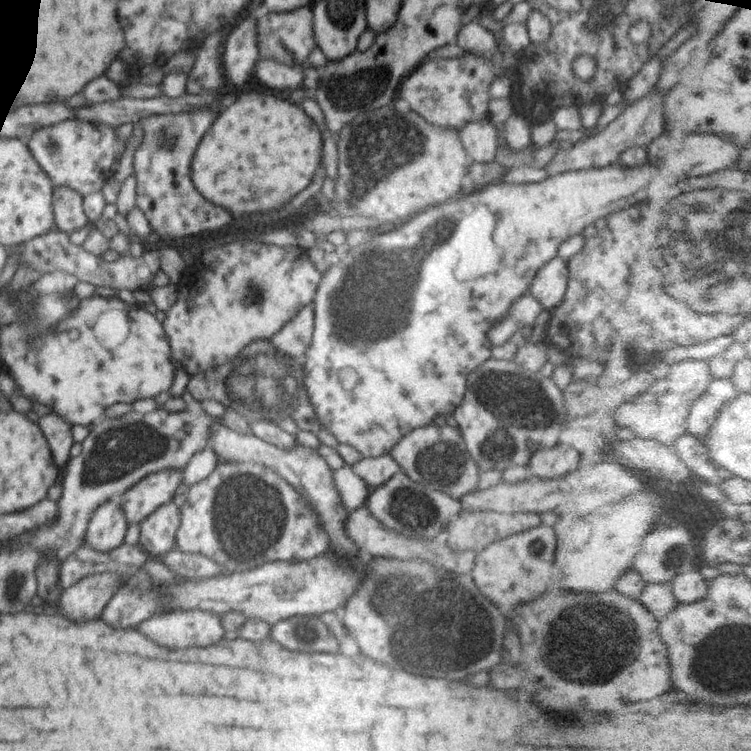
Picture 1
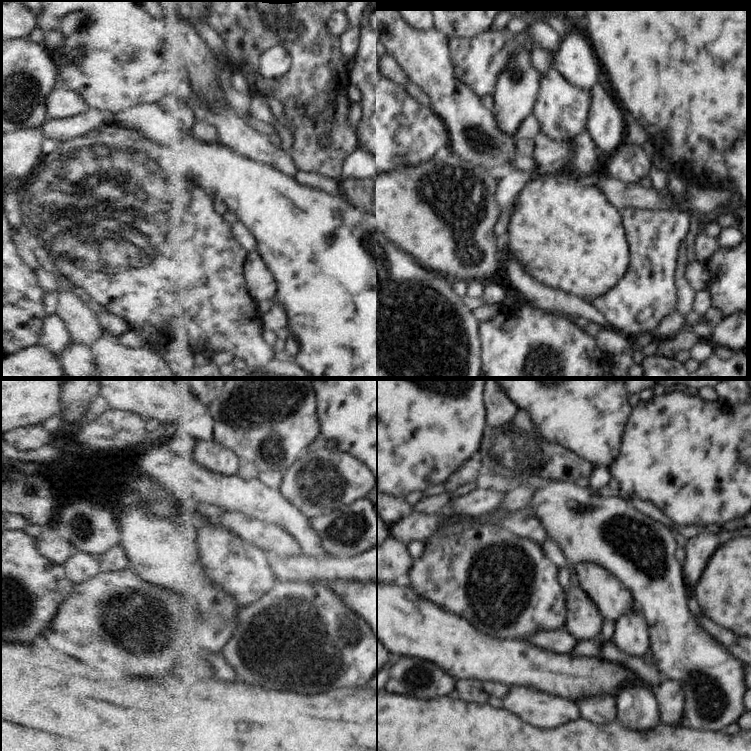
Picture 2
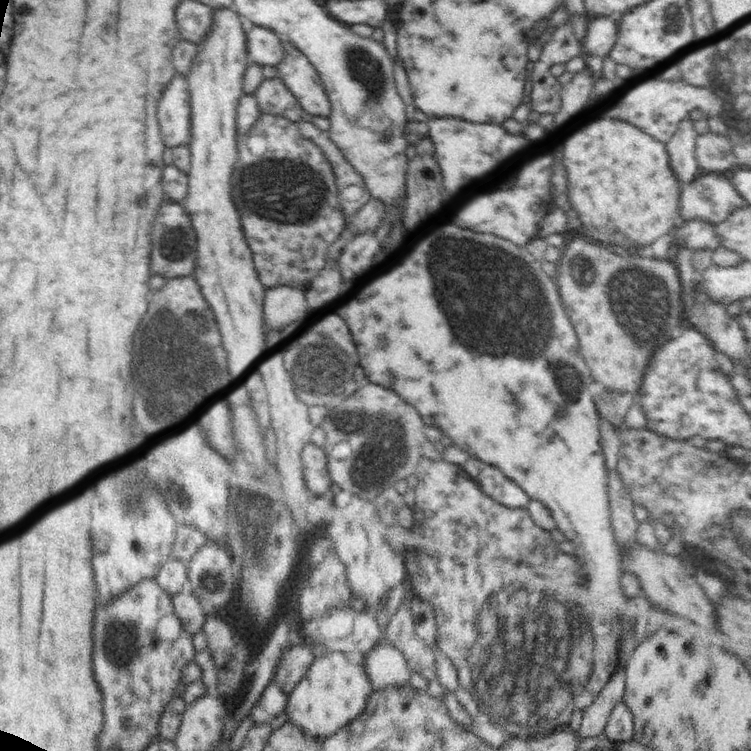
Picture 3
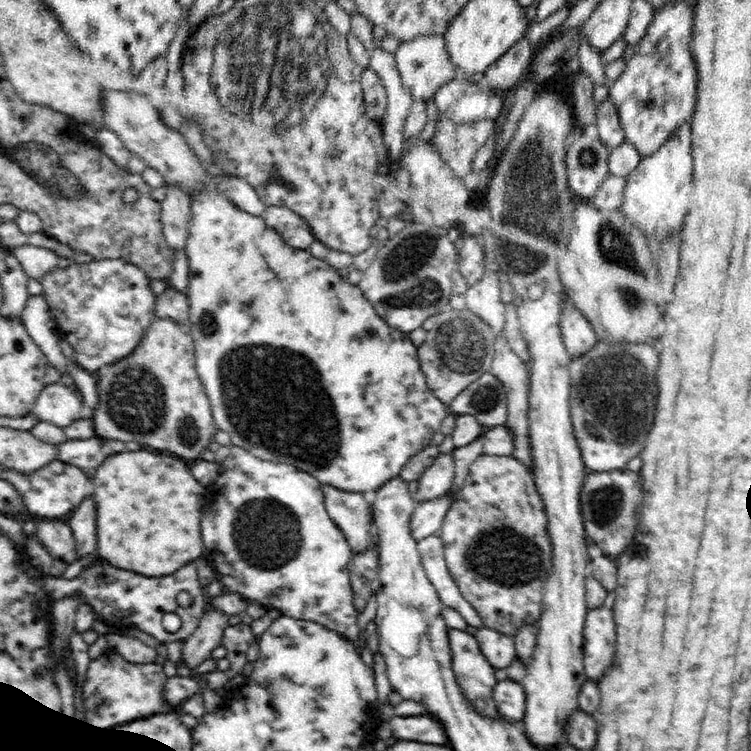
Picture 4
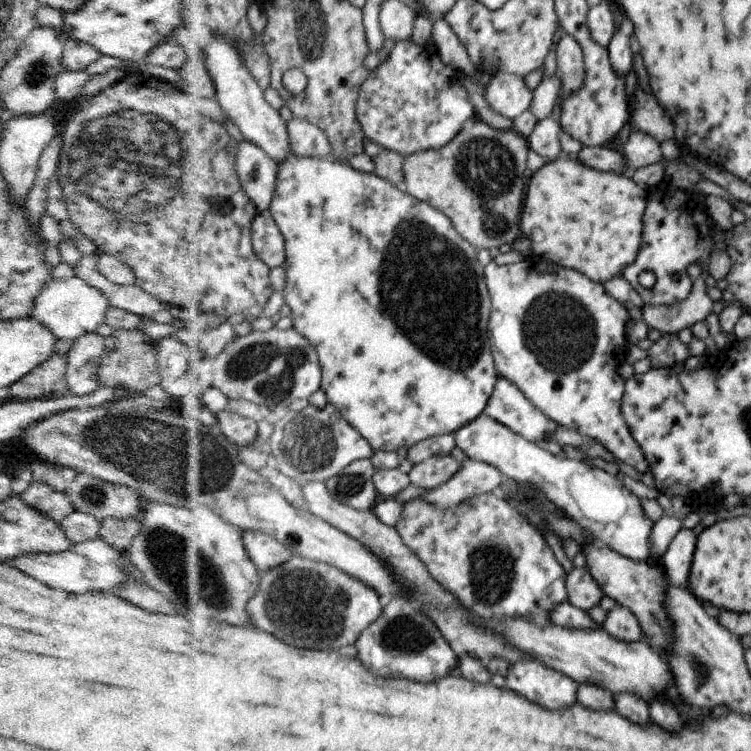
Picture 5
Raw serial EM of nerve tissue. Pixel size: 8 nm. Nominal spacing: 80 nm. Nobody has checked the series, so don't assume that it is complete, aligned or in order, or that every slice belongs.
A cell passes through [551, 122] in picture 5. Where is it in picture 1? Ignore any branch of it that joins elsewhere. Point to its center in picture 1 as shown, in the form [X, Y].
[277, 78]

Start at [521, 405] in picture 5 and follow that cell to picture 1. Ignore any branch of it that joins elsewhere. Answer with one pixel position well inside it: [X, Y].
[293, 341]

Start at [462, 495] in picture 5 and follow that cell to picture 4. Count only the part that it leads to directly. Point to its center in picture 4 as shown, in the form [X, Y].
[429, 517]

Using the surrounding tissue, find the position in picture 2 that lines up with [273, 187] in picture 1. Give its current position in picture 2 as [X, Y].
[546, 259]

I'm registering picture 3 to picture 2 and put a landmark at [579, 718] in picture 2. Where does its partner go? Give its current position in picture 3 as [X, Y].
[178, 73]

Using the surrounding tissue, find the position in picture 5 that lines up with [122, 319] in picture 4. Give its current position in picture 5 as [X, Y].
[416, 119]

